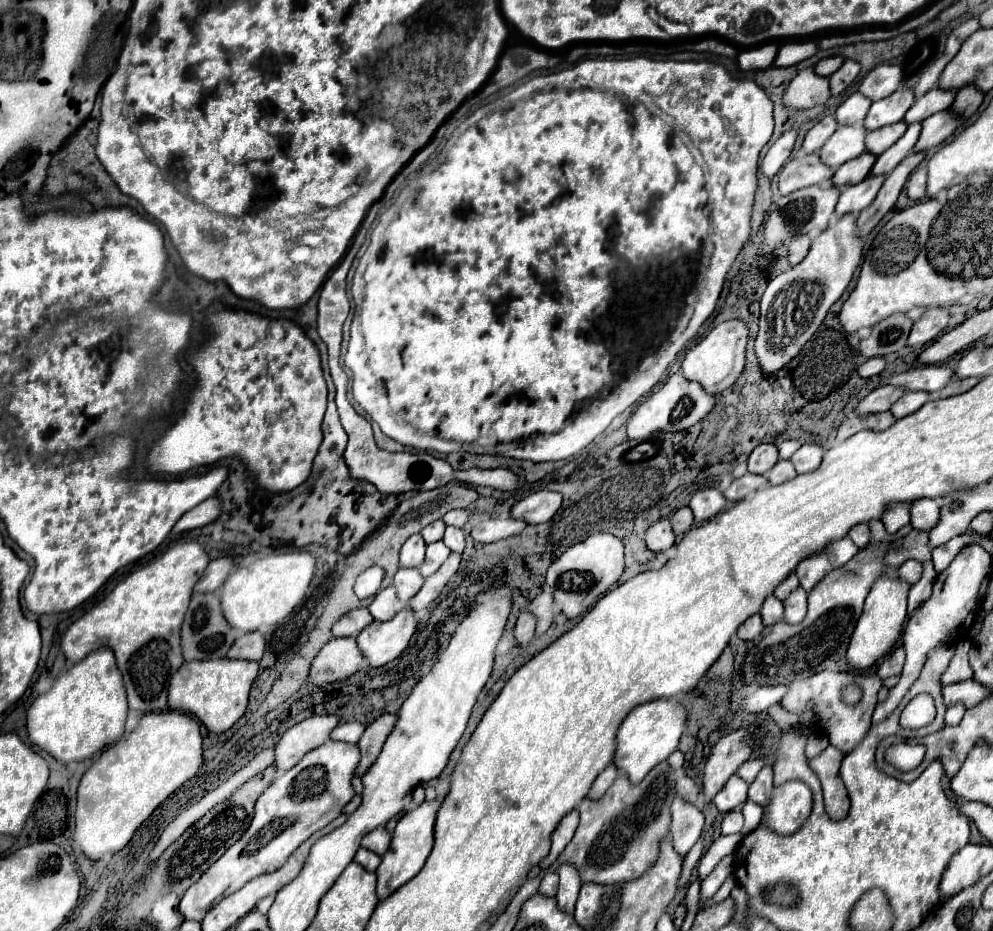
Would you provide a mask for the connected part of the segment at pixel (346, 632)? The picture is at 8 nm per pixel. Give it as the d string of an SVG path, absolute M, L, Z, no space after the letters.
M353 609L349 611L349 615L341 617L341 621L337 621L337 625L333 627L333 635L335 637L357 637L367 625L371 625L373 615L367 609Z

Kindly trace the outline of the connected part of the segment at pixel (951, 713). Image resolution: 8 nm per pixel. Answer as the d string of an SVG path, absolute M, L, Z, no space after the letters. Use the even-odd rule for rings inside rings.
M953 705L945 713L945 725L957 725L965 713L965 705Z

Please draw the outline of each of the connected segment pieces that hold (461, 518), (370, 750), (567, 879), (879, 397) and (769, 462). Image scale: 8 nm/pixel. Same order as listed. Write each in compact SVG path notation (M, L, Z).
M453 509L453 511L445 513L443 521L445 521L447 525L453 525L453 527L463 527L465 521L467 521L467 515L469 515L467 509Z
M383 713L365 729L363 737L357 743L357 747L361 751L361 759L355 769L355 777L361 777L369 769L369 765L377 759L377 755L381 753L381 745L385 743L385 737L389 735L389 729L393 729L393 725L395 725L395 719L397 717L391 713Z
M563 865L559 871L559 891L557 891L557 907L565 913L573 913L577 893L581 889L581 881L577 881L577 873L573 873L571 865Z
M885 385L879 387L875 391L871 391L855 409L857 415L861 413L881 413L881 411L889 411L891 405L903 397L907 391L903 387L893 387L893 385Z
M759 445L749 455L749 473L763 475L769 469L773 469L777 461L779 461L779 451L775 445Z

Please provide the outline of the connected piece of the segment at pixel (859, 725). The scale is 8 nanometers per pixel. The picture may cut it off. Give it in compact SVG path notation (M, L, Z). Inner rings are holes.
M827 669L825 673L817 673L813 677L794 681L793 685L789 685L787 695L781 699L781 707L789 713L801 715L801 707L807 707L811 703L813 711L825 719L825 735L827 735L829 743L833 747L837 747L841 753L847 753L861 741L861 737L867 733L867 729L871 725L871 715L873 715L873 709L877 705L879 687L881 687L881 681L877 675L865 675L865 673L853 673L853 671L829 671ZM849 683L855 683L863 689L863 699L855 707L841 703L839 691Z

